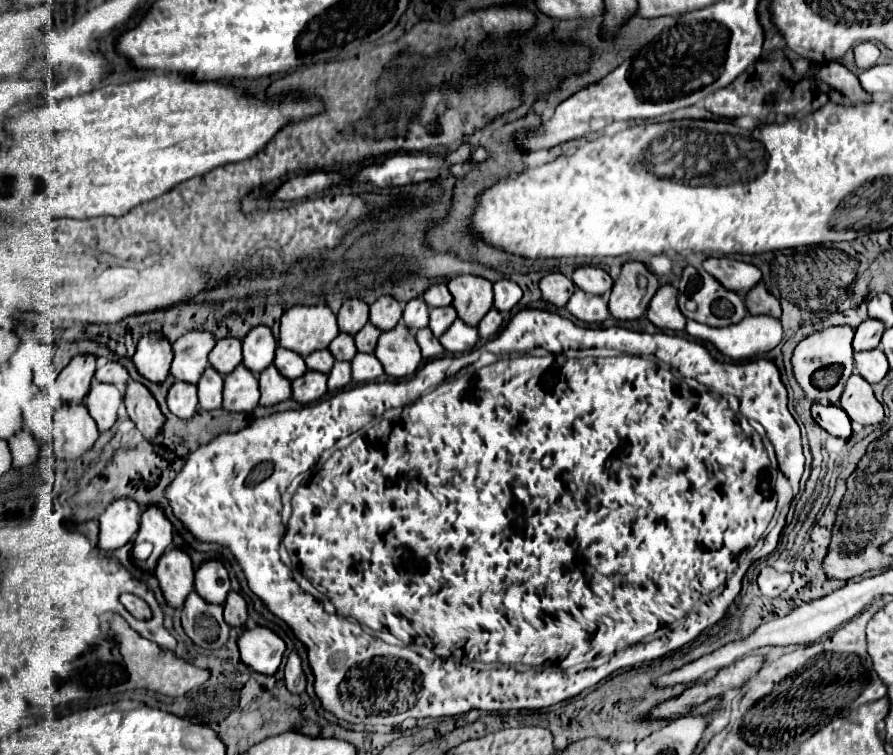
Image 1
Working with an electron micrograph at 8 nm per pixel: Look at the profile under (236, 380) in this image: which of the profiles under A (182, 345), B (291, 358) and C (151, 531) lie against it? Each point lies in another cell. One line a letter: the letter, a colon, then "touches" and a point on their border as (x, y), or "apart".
A: apart
B: apart
C: apart

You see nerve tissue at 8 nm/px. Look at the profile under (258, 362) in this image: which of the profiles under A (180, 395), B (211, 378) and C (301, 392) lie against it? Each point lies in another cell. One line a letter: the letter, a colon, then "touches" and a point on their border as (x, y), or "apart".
A: apart
B: apart
C: apart

